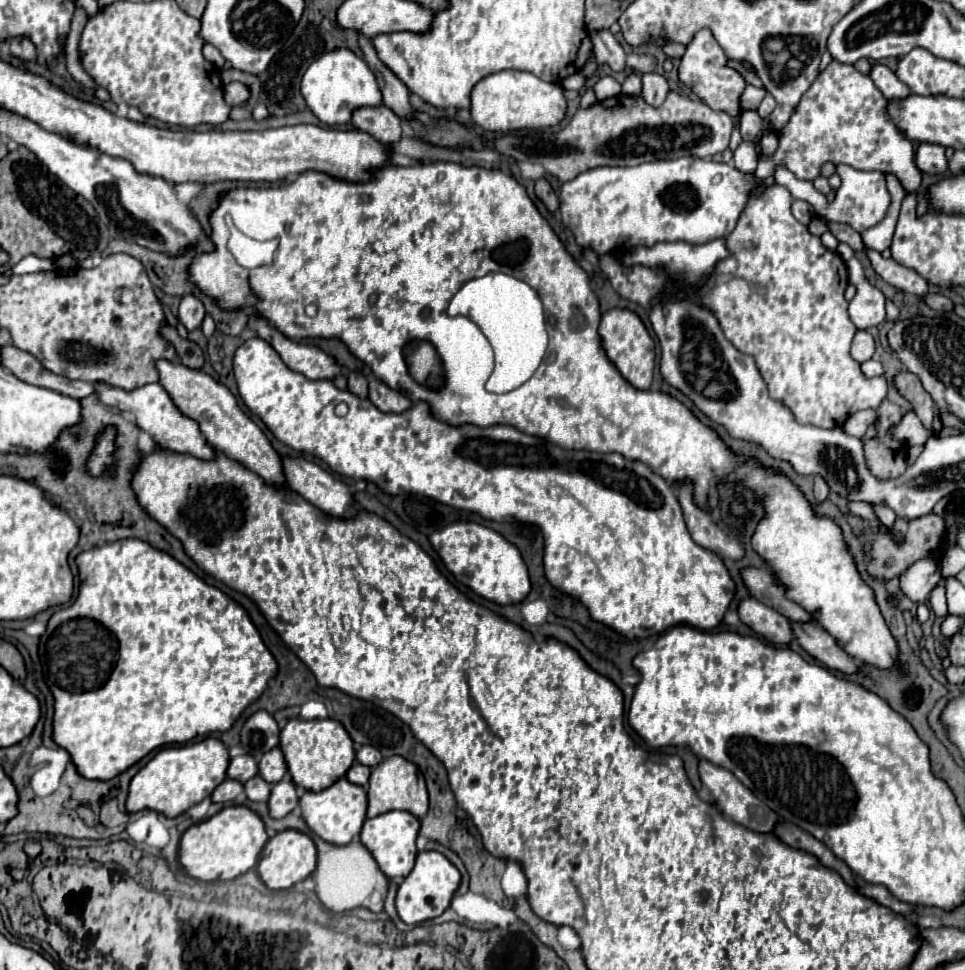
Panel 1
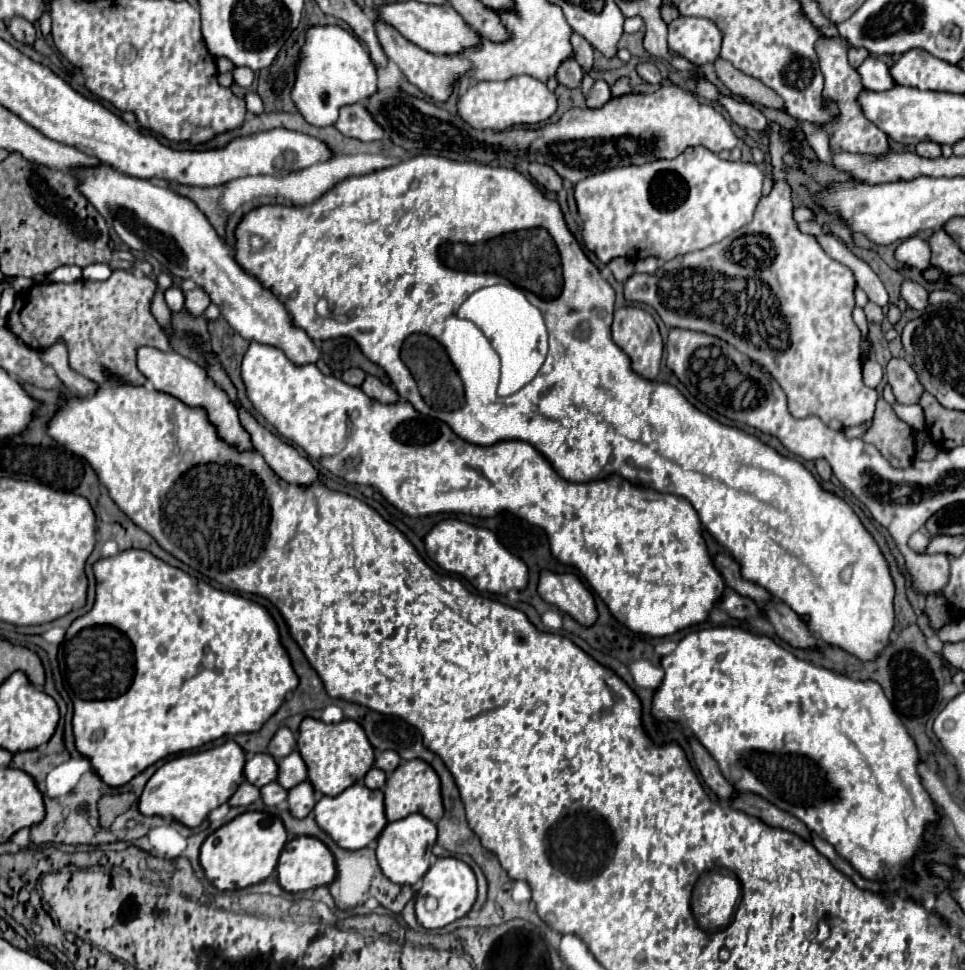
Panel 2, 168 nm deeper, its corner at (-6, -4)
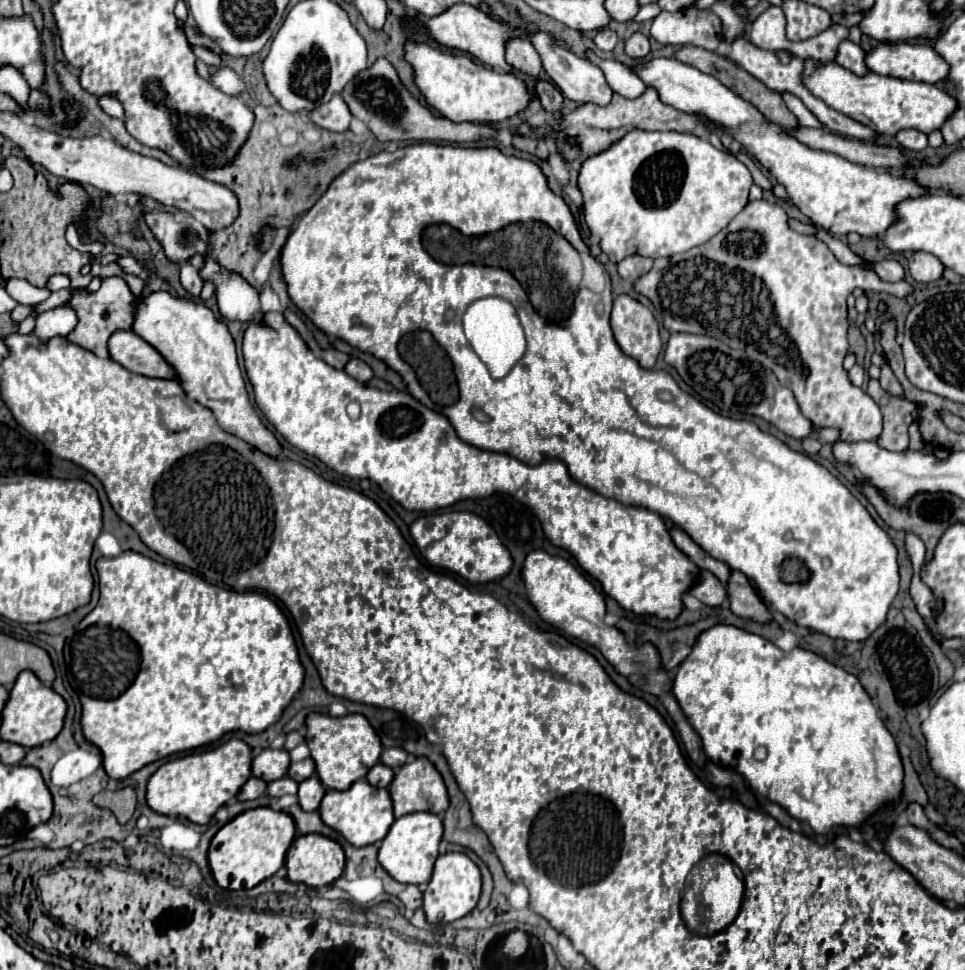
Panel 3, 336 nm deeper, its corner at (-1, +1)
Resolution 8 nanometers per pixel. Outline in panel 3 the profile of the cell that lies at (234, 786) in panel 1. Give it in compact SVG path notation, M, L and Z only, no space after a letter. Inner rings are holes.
M249 777L249 781L241 787L241 791L237 793L239 801L249 801L249 799L257 799L259 795L263 795L267 789L267 783L257 779L257 777Z

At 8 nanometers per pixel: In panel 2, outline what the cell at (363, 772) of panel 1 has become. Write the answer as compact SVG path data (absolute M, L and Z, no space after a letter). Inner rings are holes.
M372 768L366 776L364 776L364 784L370 788L370 790L376 790L376 788L382 788L386 782L386 774L380 770L380 768Z

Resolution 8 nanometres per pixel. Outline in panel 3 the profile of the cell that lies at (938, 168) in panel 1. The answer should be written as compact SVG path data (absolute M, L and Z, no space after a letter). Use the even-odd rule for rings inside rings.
M905 129L905 131L899 131L897 133L897 141L903 149L909 149L909 151L923 151L929 143L927 143L927 135L921 133L921 131L915 131L915 129Z

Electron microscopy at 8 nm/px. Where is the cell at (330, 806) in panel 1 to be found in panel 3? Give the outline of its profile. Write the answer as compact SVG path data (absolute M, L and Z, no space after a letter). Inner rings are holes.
M365 779L355 781L345 791L329 789L319 805L319 815L325 825L329 825L337 833L341 833L353 847L365 847L365 845L373 845L373 843L381 841L387 835L391 823L395 821L389 791L381 789L381 787L373 787Z

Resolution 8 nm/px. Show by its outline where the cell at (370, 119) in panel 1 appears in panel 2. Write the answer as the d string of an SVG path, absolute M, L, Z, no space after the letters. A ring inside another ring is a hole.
M362 102L342 106L340 108L340 116L338 116L338 120L336 120L334 126L344 136L358 138L362 142L380 140L384 136L384 130L372 120L372 116L368 116L368 110L364 108Z

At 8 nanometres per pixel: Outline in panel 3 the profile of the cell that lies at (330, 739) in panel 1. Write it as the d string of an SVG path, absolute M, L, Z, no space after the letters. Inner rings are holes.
M309 713L305 719L307 735L305 743L315 761L315 771L321 783L329 789L347 789L353 781L367 775L367 771L379 761L381 741L369 721L359 713L349 713L343 717L331 717L321 713Z

